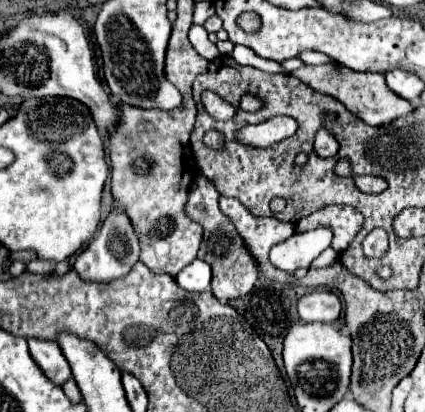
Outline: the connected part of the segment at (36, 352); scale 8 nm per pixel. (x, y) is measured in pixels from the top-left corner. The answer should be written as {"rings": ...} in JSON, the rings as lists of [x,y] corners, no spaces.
{"rings":[[[28,337],[28,347],[32,359],[40,365],[40,369],[48,375],[48,379],[54,379],[58,385],[62,385],[70,375],[70,365],[66,357],[62,355],[56,341],[44,341],[36,337]]]}

